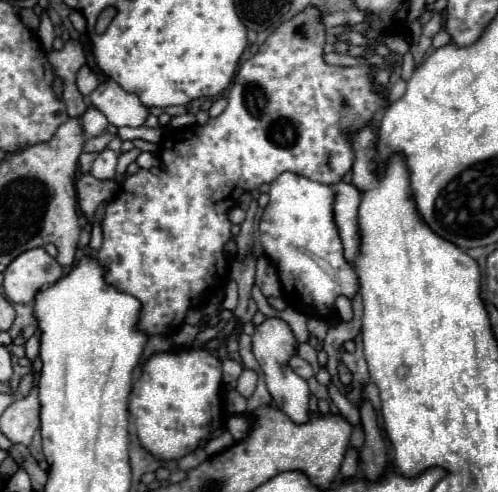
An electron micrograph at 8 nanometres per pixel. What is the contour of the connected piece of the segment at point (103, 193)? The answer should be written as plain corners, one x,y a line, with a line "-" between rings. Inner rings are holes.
82,174
76,180
76,192
78,192
80,210
88,216
90,222
94,222
94,210
98,208
98,204
114,198
116,182
114,180
98,180
92,174

